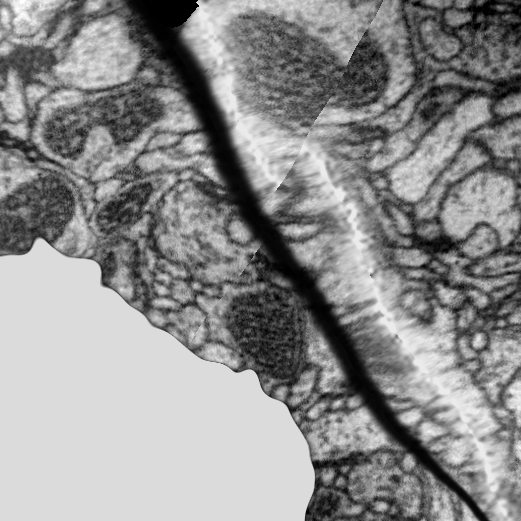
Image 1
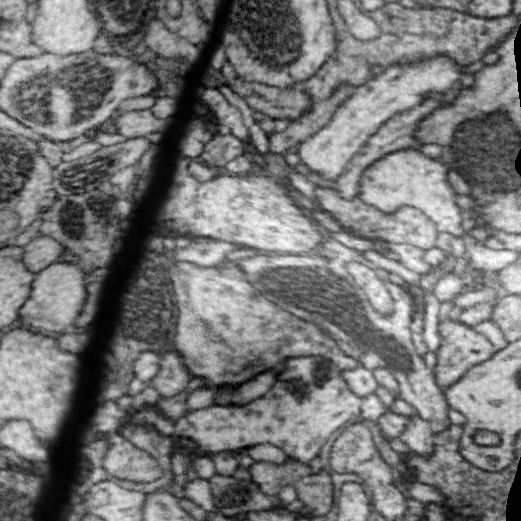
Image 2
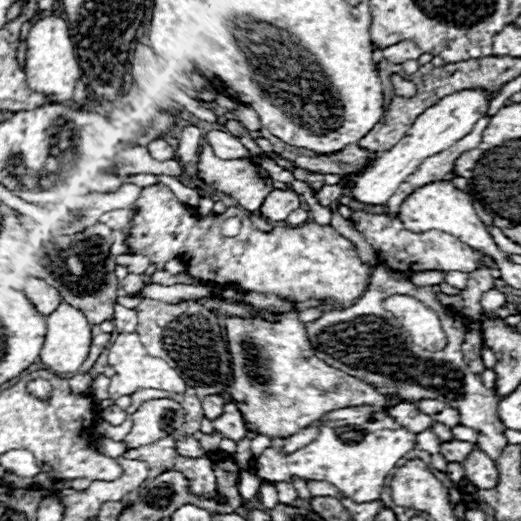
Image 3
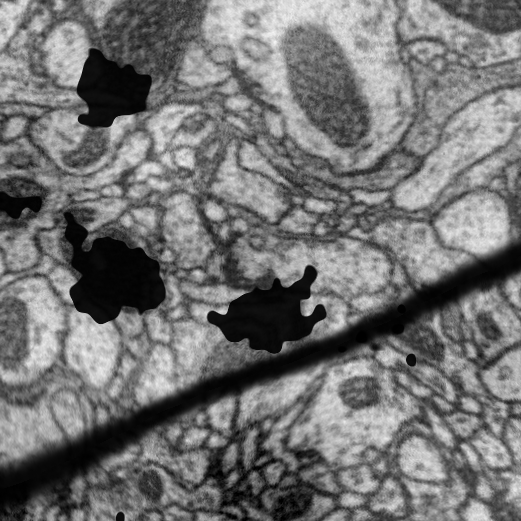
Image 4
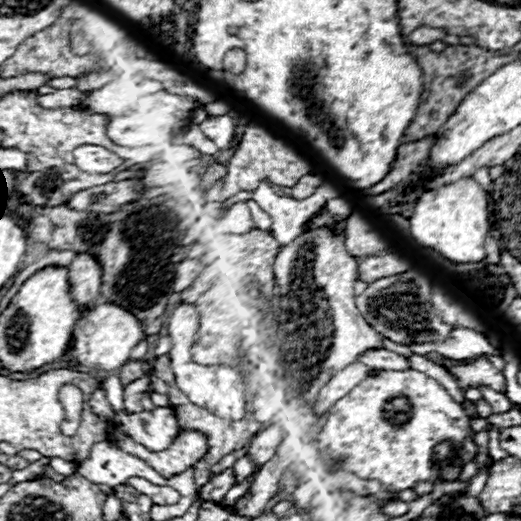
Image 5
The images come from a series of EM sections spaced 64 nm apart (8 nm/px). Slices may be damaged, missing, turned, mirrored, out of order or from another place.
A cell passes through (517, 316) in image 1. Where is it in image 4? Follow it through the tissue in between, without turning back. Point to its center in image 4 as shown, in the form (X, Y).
(513, 288)

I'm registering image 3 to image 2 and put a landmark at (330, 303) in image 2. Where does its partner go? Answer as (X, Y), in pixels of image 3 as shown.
(373, 351)

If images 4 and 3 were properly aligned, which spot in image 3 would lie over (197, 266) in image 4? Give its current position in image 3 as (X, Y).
(168, 254)

